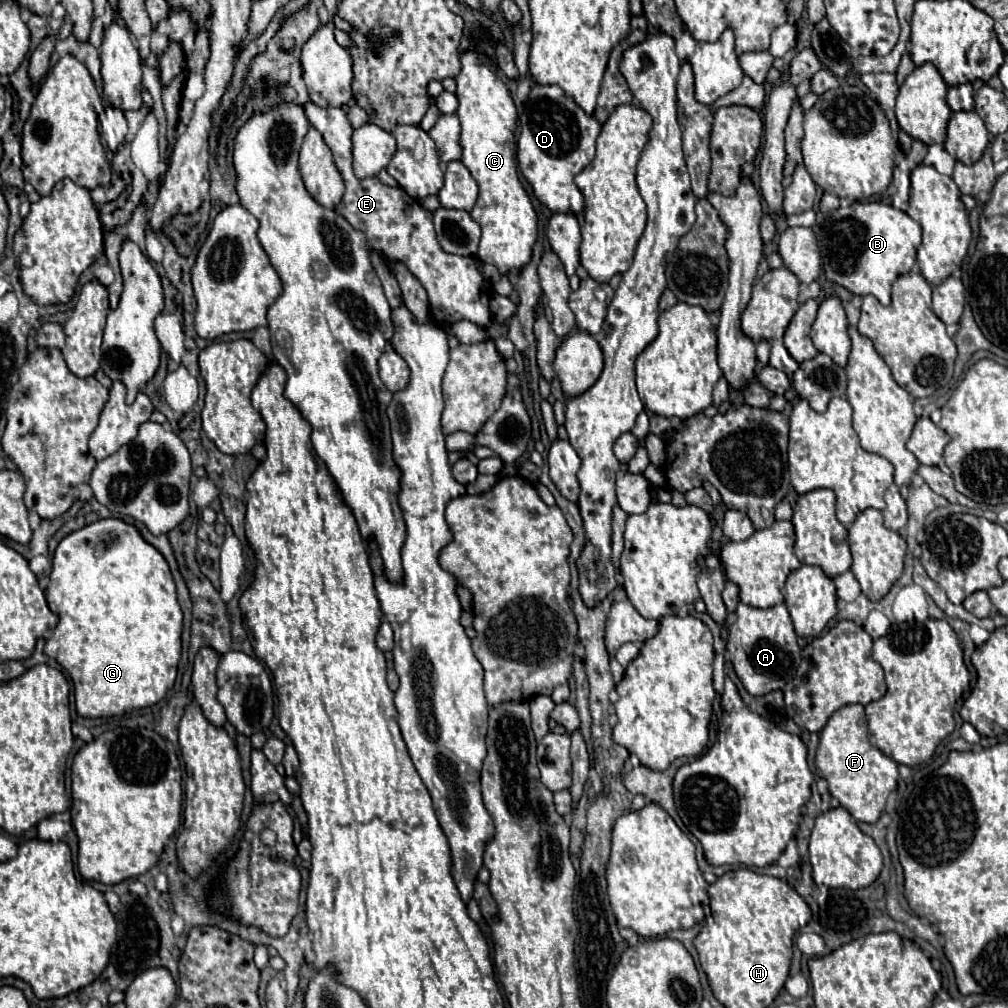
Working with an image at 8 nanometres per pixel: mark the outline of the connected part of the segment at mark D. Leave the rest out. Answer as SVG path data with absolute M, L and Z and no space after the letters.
M533 85L529 93L529 101L525 107L525 115L519 116L520 133L517 139L517 163L525 179L533 185L533 191L541 203L545 203L551 211L561 211L561 213L579 213L583 209L583 195L573 183L575 175L585 169L593 157L595 157L595 141L601 133L601 123L585 113L573 97L567 97L563 89L555 85Z

